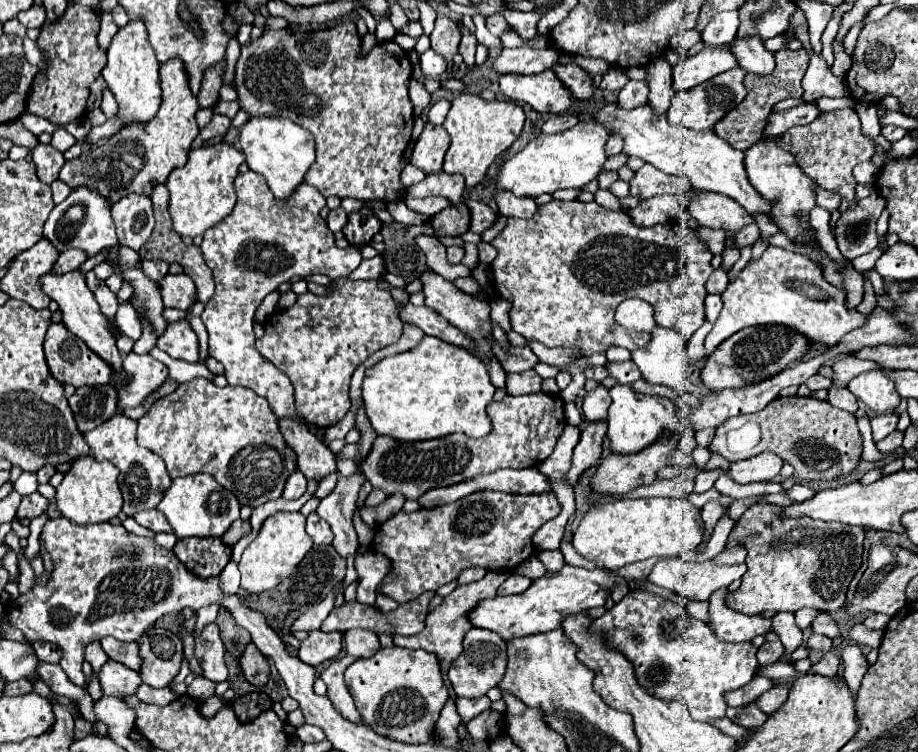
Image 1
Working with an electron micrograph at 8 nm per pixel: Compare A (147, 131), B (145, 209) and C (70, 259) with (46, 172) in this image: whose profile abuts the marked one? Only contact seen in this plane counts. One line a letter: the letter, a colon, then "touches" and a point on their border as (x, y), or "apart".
A: touches (61, 168)
B: apart
C: apart

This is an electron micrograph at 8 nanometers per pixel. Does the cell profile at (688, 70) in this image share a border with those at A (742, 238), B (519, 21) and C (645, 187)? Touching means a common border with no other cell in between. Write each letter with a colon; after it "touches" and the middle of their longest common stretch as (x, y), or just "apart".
A: apart
B: apart
C: apart

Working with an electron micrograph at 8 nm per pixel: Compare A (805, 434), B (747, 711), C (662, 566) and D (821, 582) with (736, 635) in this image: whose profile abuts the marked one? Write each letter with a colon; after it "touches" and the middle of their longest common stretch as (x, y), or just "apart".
A: apart
B: apart
C: touches (716, 590)
D: touches (738, 610)

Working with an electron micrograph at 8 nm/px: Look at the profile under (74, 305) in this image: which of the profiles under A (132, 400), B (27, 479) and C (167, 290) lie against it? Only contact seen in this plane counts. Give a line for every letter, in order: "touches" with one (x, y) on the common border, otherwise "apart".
A: touches (125, 372)
B: apart
C: apart

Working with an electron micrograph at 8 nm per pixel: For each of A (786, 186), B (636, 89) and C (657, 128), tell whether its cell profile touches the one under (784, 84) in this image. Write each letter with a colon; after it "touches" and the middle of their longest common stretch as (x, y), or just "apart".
A: touches (752, 144)
B: apart
C: touches (726, 141)

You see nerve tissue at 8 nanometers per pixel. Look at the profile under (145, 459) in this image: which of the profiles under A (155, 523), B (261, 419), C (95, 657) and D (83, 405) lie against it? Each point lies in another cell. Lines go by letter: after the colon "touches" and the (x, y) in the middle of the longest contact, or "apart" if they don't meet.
A: touches (144, 510)
B: touches (151, 451)
C: apart
D: touches (101, 423)

